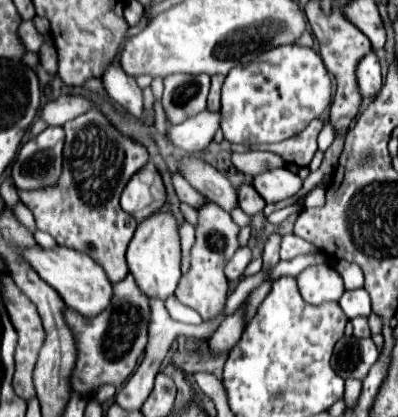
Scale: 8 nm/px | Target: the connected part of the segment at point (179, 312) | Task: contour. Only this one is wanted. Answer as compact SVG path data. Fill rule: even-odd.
M170 297L170 301L166 301L166 309L168 309L168 313L170 313L170 317L172 317L174 321L192 323L192 325L200 325L200 323L202 323L202 317L200 317L194 309L182 305L176 297Z

